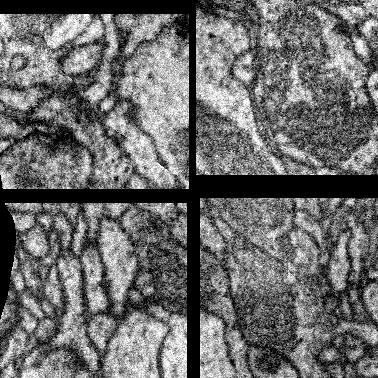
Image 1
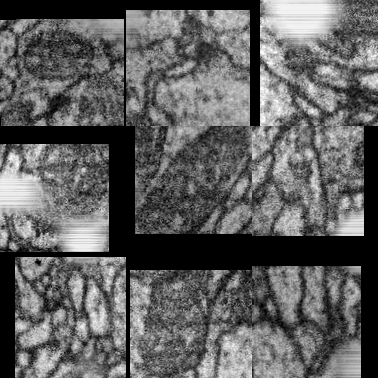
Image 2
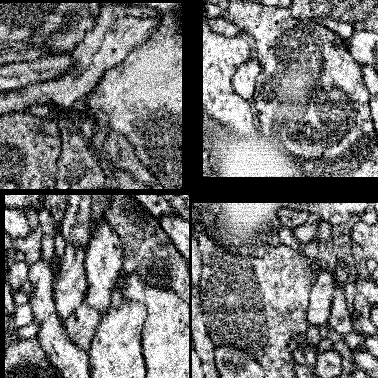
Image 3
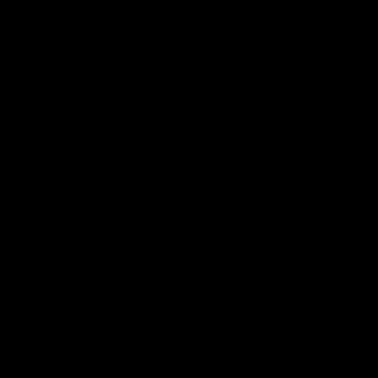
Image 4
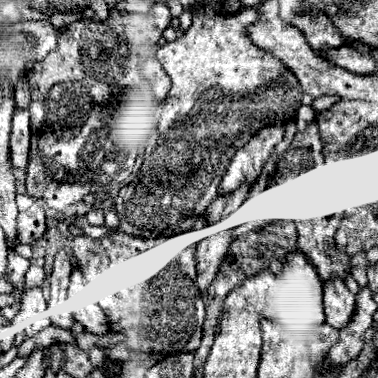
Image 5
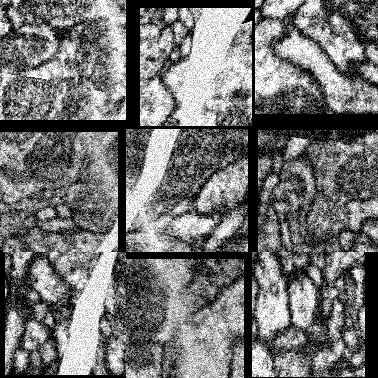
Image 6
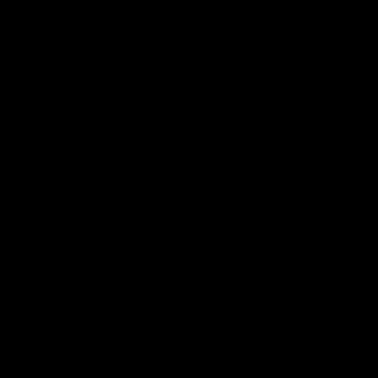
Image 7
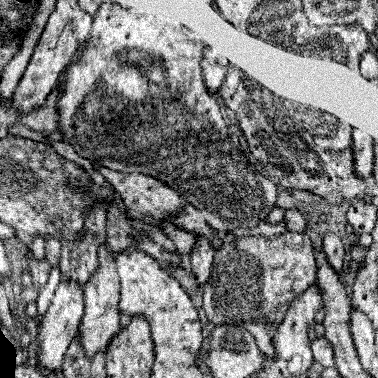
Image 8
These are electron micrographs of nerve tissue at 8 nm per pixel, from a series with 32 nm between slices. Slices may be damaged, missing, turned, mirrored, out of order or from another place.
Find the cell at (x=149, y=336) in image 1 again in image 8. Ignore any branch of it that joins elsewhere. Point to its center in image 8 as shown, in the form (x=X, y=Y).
(x=130, y=356)

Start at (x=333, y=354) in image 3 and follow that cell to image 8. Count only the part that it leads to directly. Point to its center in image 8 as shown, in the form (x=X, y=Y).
(x=322, y=352)

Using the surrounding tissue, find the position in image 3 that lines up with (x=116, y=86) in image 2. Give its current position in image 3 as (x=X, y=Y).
(x=288, y=33)

